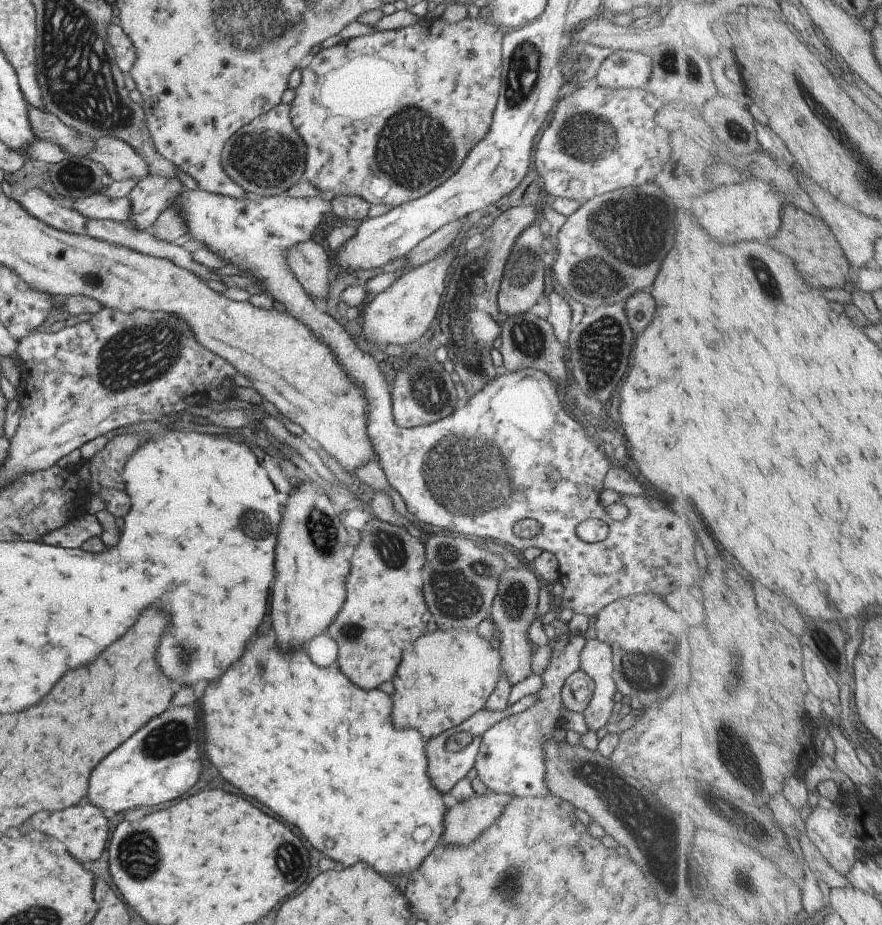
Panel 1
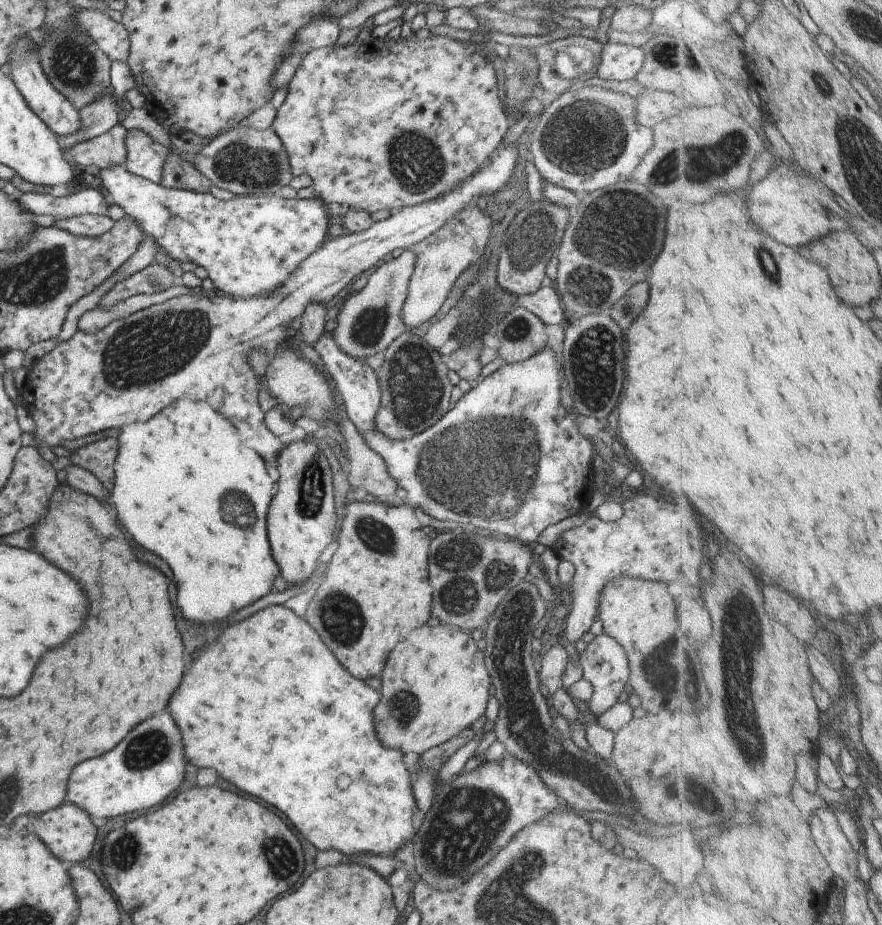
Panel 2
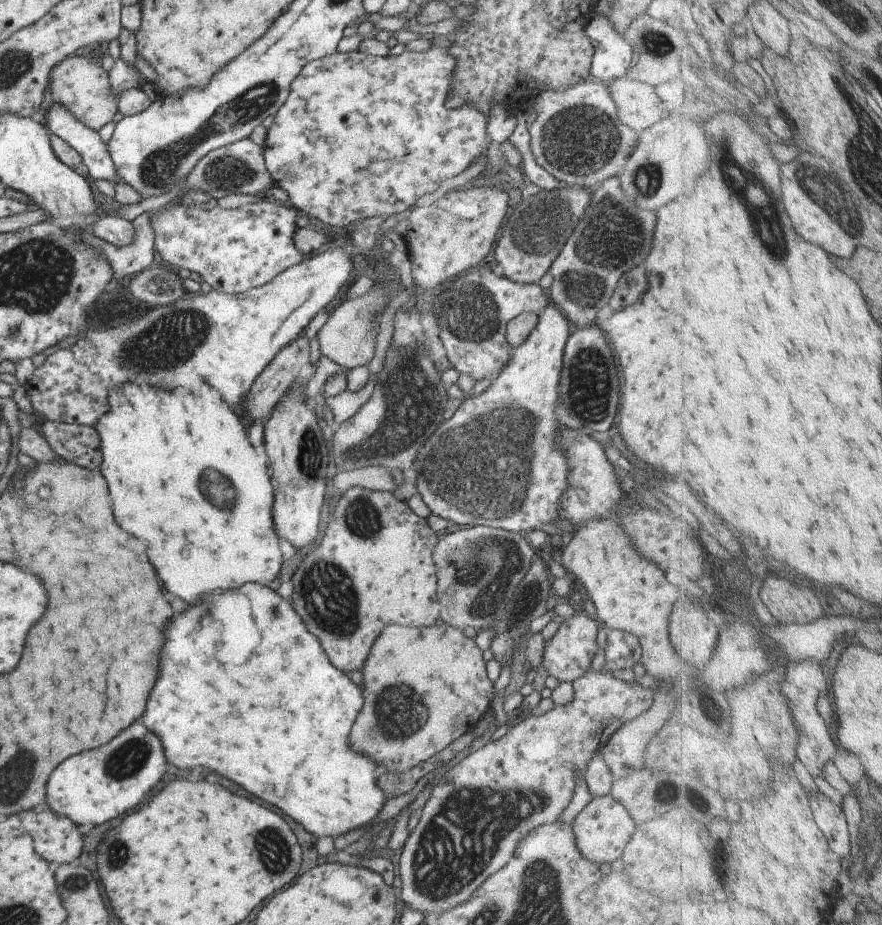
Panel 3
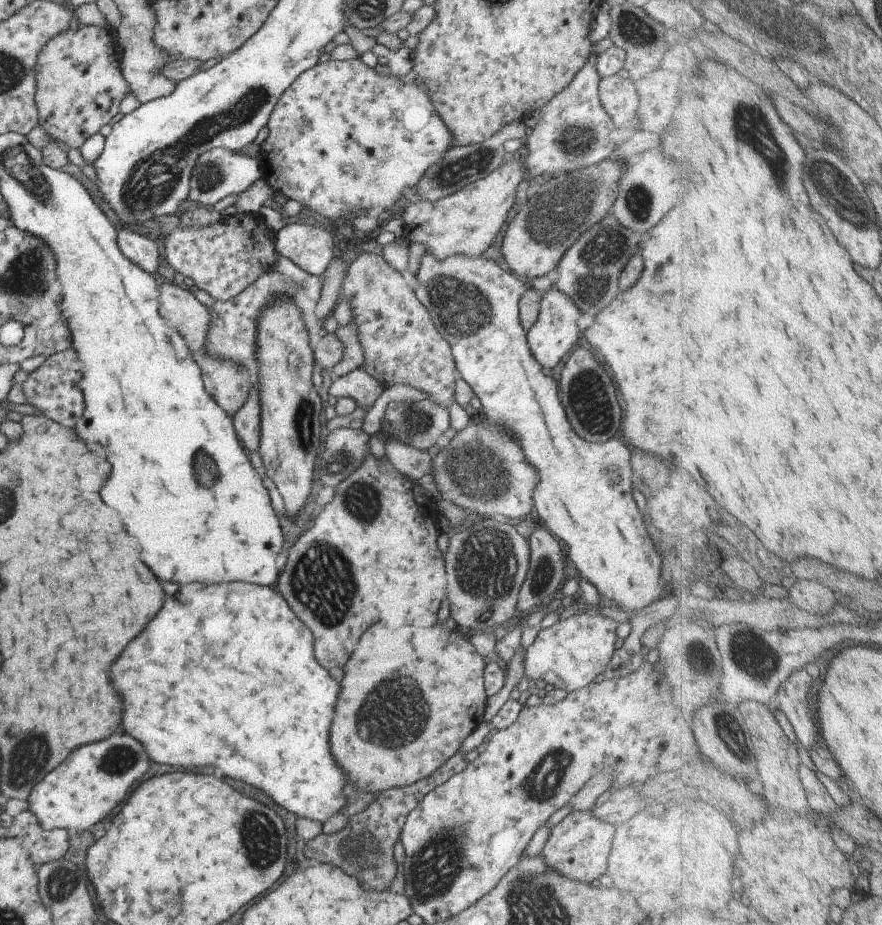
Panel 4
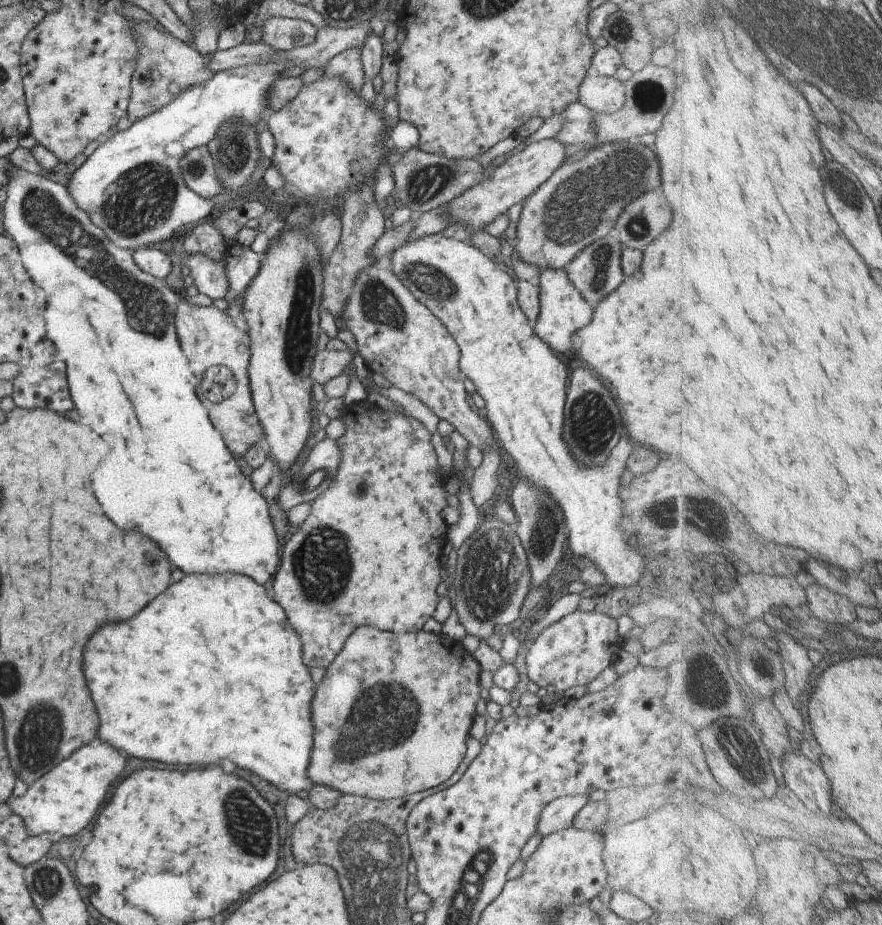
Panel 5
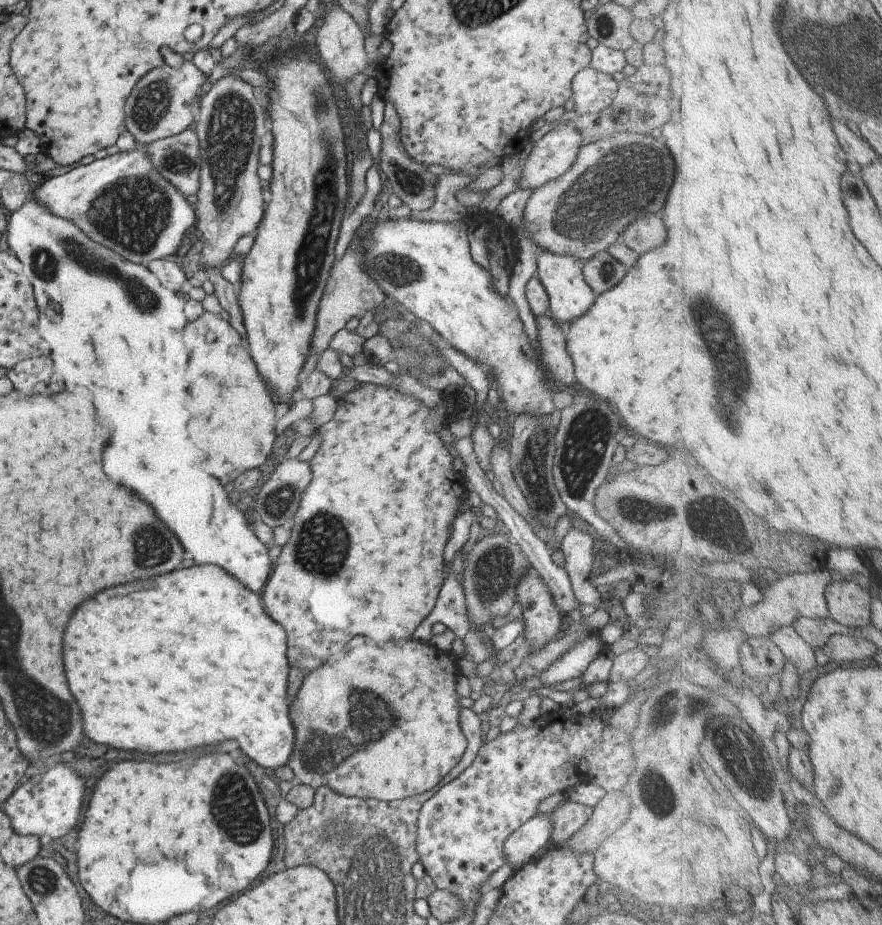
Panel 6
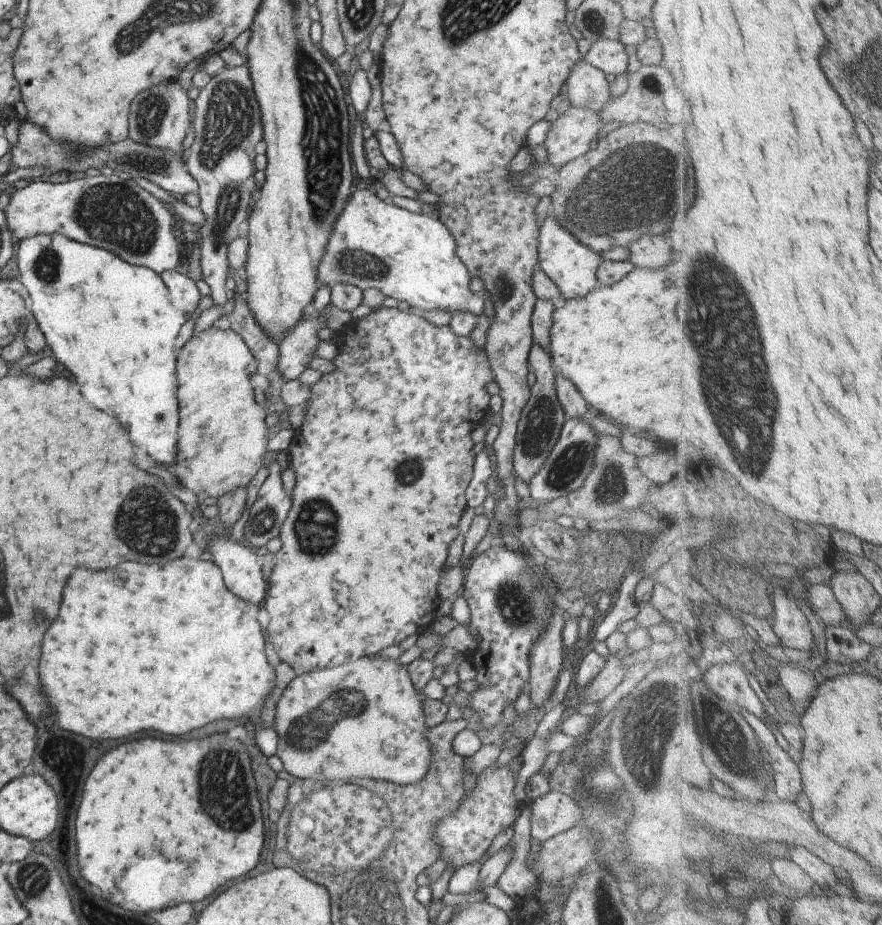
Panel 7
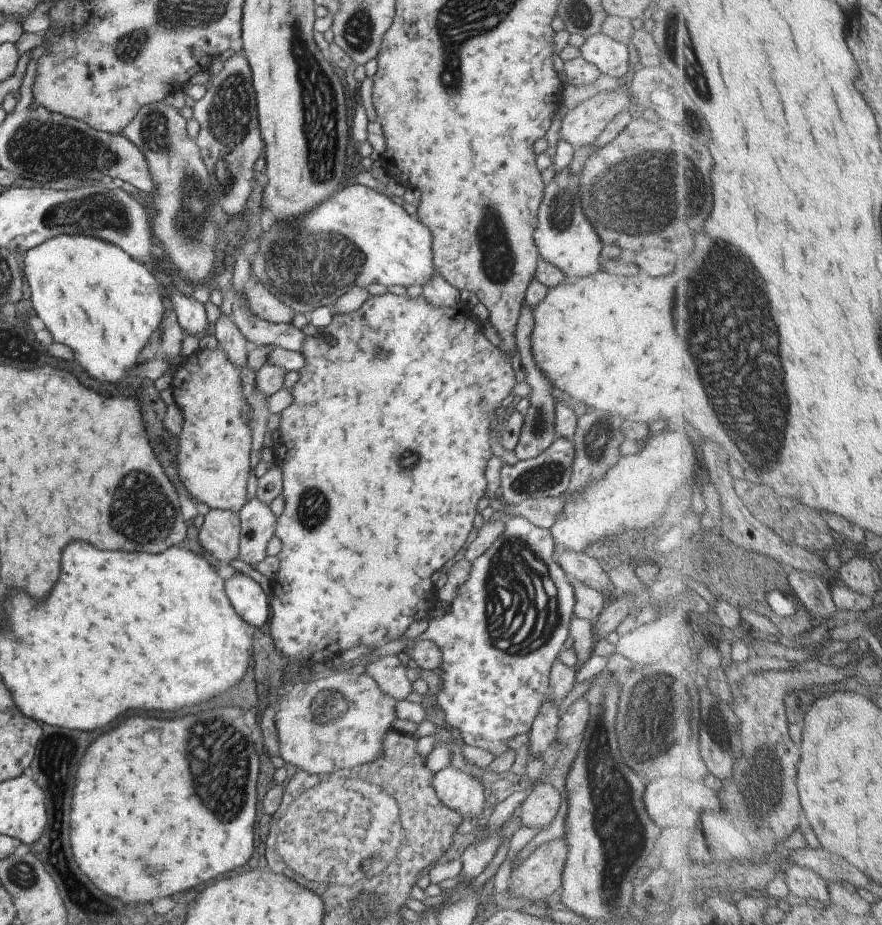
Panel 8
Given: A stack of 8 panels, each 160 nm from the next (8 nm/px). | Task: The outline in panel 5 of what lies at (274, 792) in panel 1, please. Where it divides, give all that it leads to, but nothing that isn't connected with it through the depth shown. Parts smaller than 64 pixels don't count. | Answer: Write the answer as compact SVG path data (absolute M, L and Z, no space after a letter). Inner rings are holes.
M237 573L221 574L185 574L179 582L173 582L165 588L163 594L159 594L153 602L149 602L143 610L133 614L133 618L127 618L123 622L109 622L99 626L89 640L83 646L83 658L81 658L81 672L85 678L85 684L91 692L93 704L97 704L97 738L115 750L121 750L129 756L135 756L139 760L153 760L163 764L213 764L217 760L231 760L237 768L251 770L265 782L286 790L289 795L296 795L300 790L307 790L313 785L306 775L306 768L311 752L311 720L309 720L309 702L313 694L313 682L307 676L305 666L299 658L299 640L291 626L285 622L283 610L271 602L267 596L267 586L253 582L251 578Z

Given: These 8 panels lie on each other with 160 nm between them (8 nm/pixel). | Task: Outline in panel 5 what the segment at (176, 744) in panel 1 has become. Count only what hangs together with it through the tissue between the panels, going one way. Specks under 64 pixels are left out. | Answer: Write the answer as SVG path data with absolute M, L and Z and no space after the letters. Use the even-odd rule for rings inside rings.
M81 746L69 758L65 758L63 762L59 762L32 782L25 794L11 800L8 806L20 817L27 834L77 834L83 826L87 826L93 820L97 808L103 804L111 788L111 782L117 778L123 764L123 754L119 754L111 746Z

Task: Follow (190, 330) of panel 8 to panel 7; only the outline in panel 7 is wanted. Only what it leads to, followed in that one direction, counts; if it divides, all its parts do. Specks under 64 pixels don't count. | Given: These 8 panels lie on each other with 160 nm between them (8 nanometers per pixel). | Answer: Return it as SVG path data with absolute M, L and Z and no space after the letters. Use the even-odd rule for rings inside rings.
M165 271L159 276L167 289L172 307L182 312L185 317L195 316L199 312L197 301L200 298L195 282L175 271Z

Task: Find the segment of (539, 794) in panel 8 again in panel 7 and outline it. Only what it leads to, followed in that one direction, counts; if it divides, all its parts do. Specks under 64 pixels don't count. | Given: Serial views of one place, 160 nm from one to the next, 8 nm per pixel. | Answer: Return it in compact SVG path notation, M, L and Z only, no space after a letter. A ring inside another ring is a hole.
M557 787L532 799L529 810L530 836L539 843L578 824L581 817L570 794L558 792Z

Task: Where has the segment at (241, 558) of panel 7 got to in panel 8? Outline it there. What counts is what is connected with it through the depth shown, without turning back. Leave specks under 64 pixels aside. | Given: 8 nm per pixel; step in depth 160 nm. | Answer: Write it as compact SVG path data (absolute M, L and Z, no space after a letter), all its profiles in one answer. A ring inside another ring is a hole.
M243 574L223 581L231 608L241 620L255 628L266 628L270 616L269 598L259 585Z

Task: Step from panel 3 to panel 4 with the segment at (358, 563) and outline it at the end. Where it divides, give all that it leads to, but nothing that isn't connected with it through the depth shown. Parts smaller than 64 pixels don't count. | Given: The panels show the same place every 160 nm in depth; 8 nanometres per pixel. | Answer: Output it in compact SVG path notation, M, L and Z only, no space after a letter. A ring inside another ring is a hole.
M367 451L359 463L356 469L352 473L349 473L338 485L334 488L333 497L331 501L324 504L319 510L319 514L313 518L311 526L307 530L303 530L303 534L295 540L289 548L284 557L281 559L280 573L277 575L274 587L277 588L277 592L281 594L281 598L289 604L289 608L293 610L293 614L305 622L305 626L309 628L309 632L313 634L313 656L317 660L317 664L325 670L329 668L339 668L343 666L343 662L347 660L347 656L351 654L353 646L357 644L357 638L361 636L363 628L371 626L373 622L377 622L381 616L381 612L377 612L377 604L387 604L387 618L393 614L393 620L413 620L413 624L417 626L433 626L437 622L437 606L439 602L447 593L448 587L446 584L446 566L444 564L444 558L437 548L437 537L440 535L440 531L436 526L436 519L438 514L434 510L433 499L429 499L423 494L423 488L410 477L400 474L389 463L385 455L376 458Z

